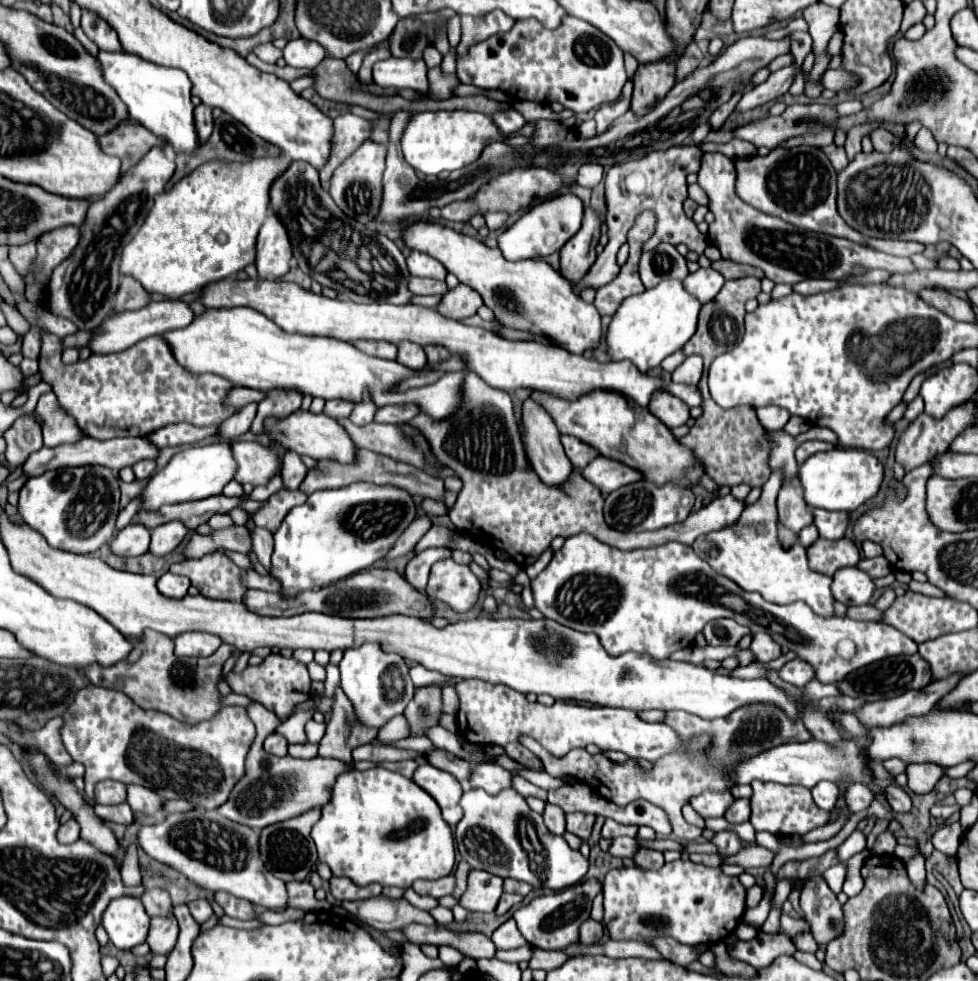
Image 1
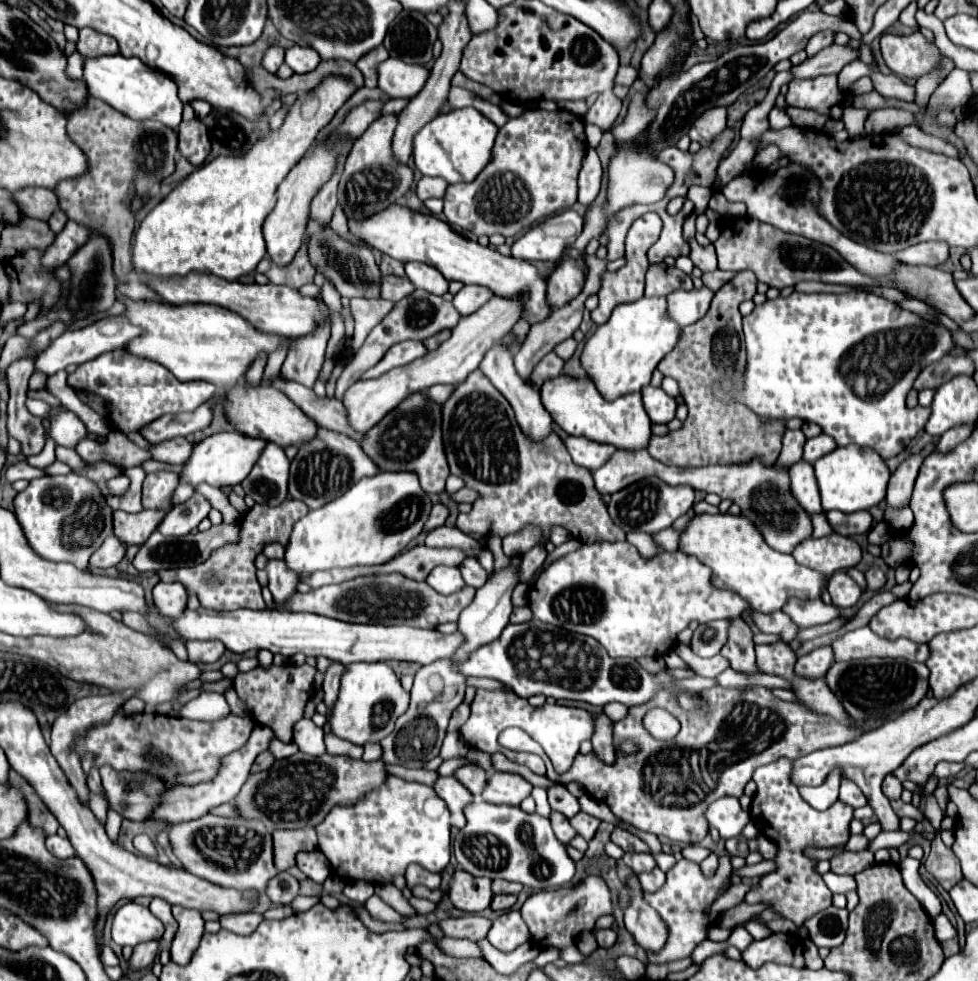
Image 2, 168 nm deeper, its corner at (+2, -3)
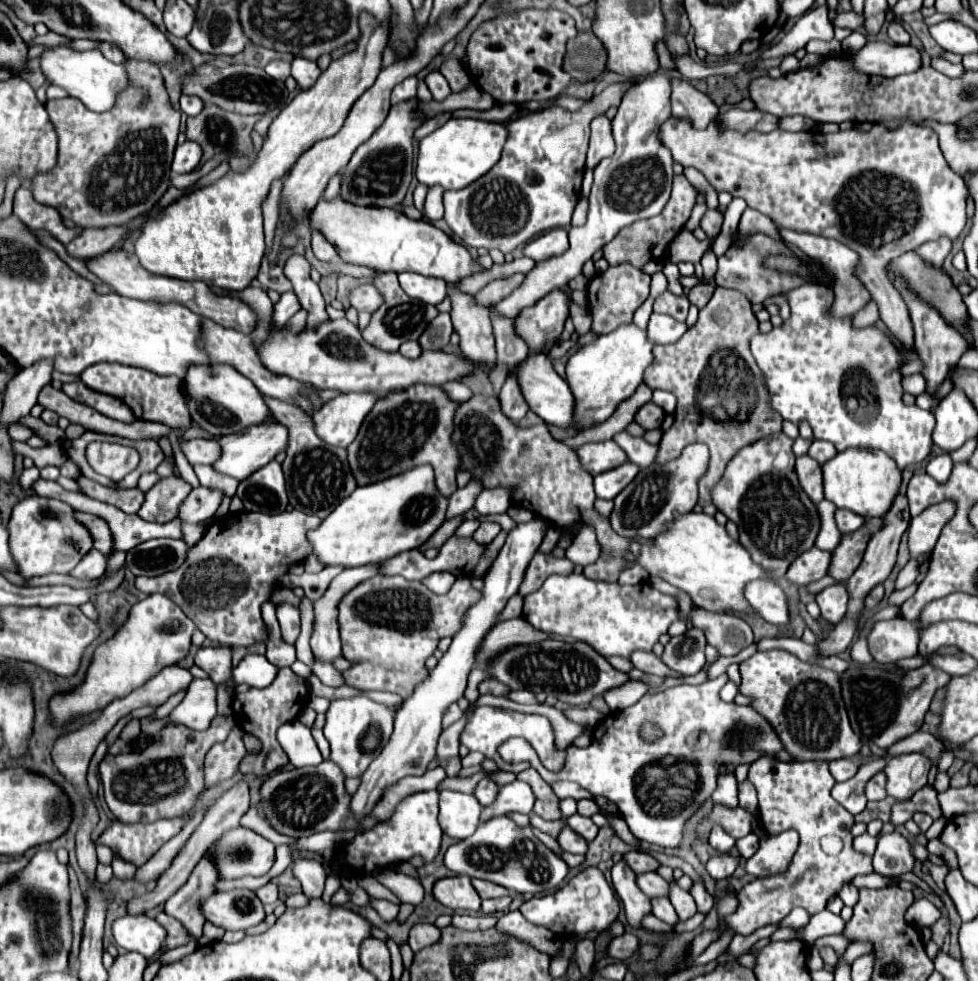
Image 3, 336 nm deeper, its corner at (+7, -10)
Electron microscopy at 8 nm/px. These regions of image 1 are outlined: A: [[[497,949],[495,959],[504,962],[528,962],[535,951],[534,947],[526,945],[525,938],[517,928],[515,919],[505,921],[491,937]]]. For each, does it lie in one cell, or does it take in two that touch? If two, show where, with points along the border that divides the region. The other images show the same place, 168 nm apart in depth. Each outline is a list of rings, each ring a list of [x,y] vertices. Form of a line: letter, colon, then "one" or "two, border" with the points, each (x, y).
A: two, border (525, 945), (506, 950), (497, 949)

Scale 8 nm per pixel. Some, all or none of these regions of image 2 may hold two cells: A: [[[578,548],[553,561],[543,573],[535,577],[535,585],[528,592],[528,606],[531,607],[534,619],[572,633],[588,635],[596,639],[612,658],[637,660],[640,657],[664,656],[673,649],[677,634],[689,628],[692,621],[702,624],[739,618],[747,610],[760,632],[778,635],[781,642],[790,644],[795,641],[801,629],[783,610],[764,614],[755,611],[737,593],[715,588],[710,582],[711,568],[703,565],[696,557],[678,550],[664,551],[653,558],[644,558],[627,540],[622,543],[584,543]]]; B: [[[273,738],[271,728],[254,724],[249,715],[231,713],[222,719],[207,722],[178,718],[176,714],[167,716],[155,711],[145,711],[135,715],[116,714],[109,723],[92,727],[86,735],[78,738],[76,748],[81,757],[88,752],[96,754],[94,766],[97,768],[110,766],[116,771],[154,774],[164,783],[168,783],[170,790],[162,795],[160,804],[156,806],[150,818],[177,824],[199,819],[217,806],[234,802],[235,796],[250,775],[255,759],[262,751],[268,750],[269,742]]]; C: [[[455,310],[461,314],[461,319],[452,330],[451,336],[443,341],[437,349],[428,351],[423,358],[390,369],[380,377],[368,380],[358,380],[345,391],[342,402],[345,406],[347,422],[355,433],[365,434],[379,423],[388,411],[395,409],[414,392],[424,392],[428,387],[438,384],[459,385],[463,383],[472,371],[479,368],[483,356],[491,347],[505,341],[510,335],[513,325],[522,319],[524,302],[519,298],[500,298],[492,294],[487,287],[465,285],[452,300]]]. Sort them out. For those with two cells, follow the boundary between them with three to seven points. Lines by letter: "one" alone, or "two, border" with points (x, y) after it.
A: one
B: two, border (254, 724), (248, 739), (221, 759), (218, 771), (212, 779), (196, 785), (171, 787)
C: two, border (493, 294), (479, 308), (468, 315), (461, 316)

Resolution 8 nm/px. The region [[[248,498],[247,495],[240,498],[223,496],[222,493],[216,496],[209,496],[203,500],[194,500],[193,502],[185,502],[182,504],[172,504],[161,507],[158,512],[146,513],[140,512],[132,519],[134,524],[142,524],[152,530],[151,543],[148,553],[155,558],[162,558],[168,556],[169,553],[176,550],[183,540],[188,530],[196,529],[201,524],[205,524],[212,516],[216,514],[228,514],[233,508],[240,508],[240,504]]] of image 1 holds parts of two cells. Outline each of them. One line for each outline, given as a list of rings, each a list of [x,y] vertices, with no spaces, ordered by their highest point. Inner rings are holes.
[[[219,493],[216,496],[209,496],[209,498],[204,498],[203,500],[164,506],[158,512],[140,512],[134,516],[132,523],[142,524],[153,531],[161,524],[178,520],[188,530],[193,530],[208,522],[216,514],[228,514],[233,508],[240,508],[240,504],[246,498],[248,498],[247,495],[240,498],[227,498],[227,496]]]
[[[178,520],[157,526],[151,533],[151,543],[148,553],[155,558],[168,556],[169,553],[176,550],[175,548],[180,545],[179,543],[187,533],[188,528]]]

